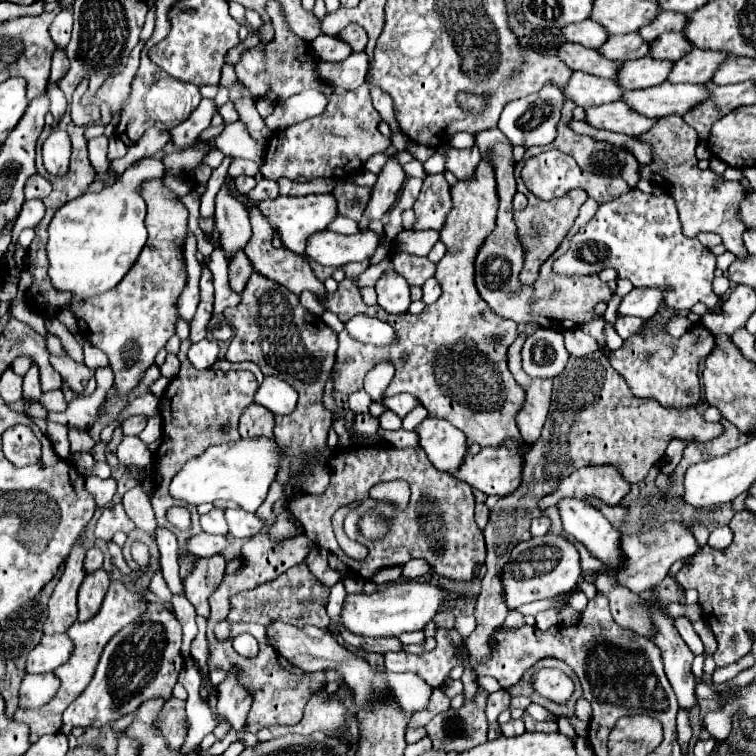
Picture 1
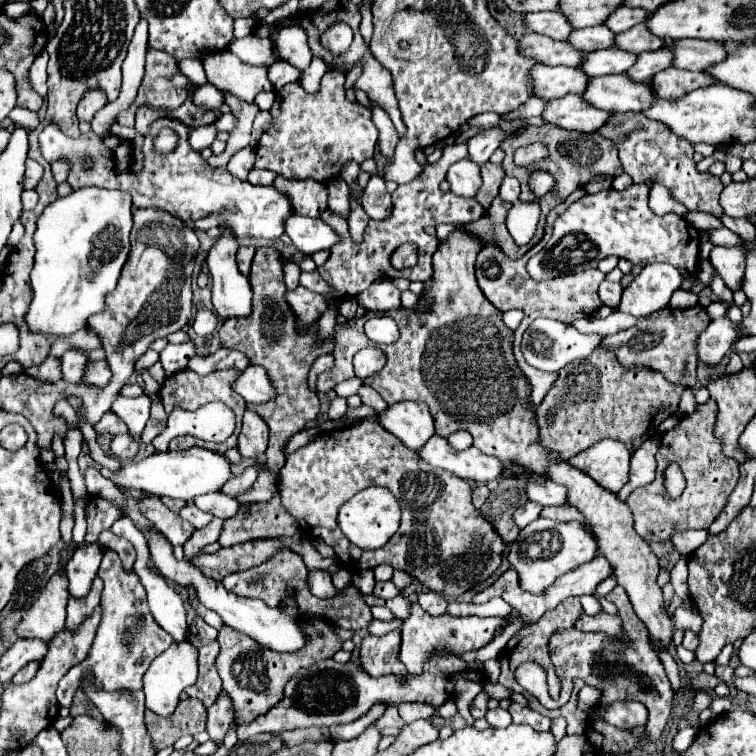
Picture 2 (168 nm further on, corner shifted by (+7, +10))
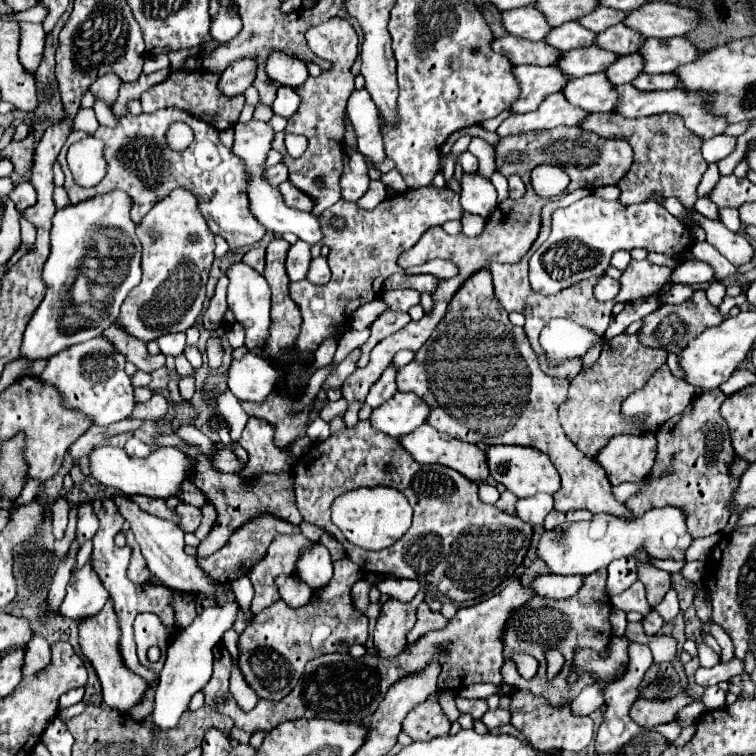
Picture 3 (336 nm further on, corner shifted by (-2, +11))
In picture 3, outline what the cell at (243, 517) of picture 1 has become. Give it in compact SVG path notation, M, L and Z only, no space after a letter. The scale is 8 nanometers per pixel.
M188 483L188 485L184 485L184 489L180 489L180 493L176 493L176 497L180 499L180 501L186 501L186 503L190 503L190 505L204 505L208 499L204 497L204 493L198 489L198 487L194 487L192 483Z

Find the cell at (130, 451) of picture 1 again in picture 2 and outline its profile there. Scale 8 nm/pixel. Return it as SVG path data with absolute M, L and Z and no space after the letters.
M117 434L117 436L113 436L111 452L113 452L115 458L131 460L131 458L135 458L137 450L139 450L139 444L137 444L137 440L131 434Z

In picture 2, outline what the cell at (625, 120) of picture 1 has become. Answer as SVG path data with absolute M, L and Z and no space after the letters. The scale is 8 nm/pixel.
M573 94L549 100L543 112L545 122L579 132L597 132L609 116L607 110L595 110L595 106L587 106L587 102Z

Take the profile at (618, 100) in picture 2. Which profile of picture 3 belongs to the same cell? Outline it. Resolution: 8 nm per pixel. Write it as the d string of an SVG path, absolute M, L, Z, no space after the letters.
M604 73L570 79L564 85L562 93L568 99L568 103L572 103L574 107L580 107L588 113L614 111L616 103L618 103L618 93L616 93L614 85L606 79Z

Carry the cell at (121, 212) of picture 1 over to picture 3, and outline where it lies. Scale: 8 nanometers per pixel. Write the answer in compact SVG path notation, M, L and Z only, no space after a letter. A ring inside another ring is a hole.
M112 191L78 205L68 205L54 215L52 251L44 265L44 281L48 291L24 333L20 359L26 361L26 367L22 375L34 375L32 365L36 361L50 359L72 345L94 339L116 323L124 297L142 277L142 245L136 237L134 221L128 215L130 207L132 201L126 193ZM78 275L88 279L92 295L92 299L82 303L76 301L70 291Z

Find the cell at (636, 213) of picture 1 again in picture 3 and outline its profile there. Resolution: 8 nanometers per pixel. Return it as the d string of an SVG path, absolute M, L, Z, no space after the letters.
M588 195L552 213L550 237L530 257L530 285L536 293L554 295L578 281L602 275L610 257L620 249L630 251L634 247L644 247L648 251L680 259L686 253L688 243L692 243L688 227L684 227L656 201L624 207L620 201L604 201L596 195Z

